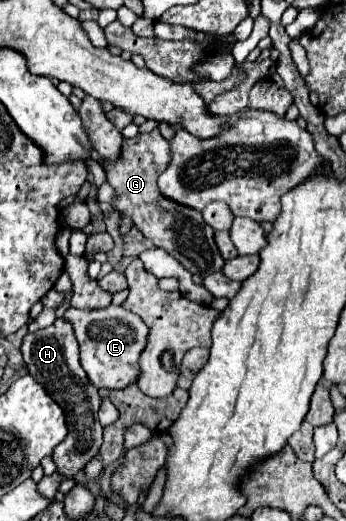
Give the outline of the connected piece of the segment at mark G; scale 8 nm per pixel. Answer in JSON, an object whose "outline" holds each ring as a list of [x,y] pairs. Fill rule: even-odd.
{"outline":[[[158,128],[150,134],[124,138],[120,156],[116,160],[102,160],[100,164],[106,172],[108,184],[114,188],[114,210],[122,218],[130,218],[134,228],[138,228],[146,236],[146,240],[150,240],[154,246],[164,248],[192,274],[206,276],[222,270],[224,258],[216,248],[214,230],[204,222],[202,212],[162,196],[156,186],[160,170],[168,166],[168,140],[158,132]]]}

